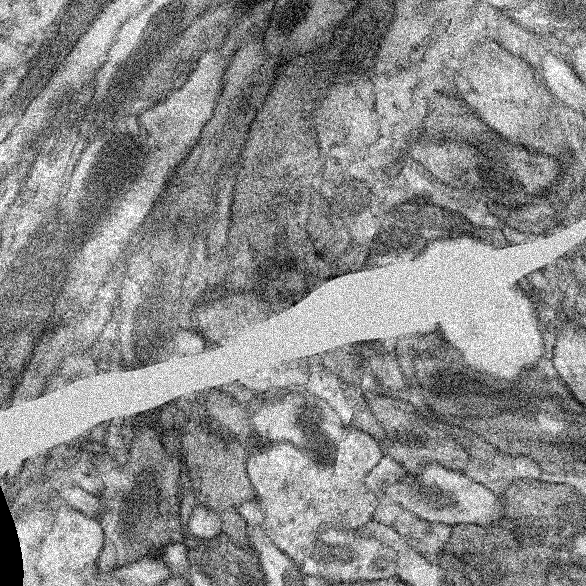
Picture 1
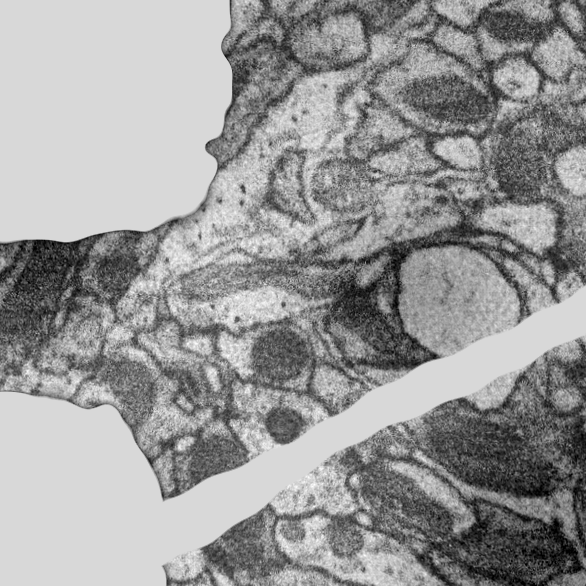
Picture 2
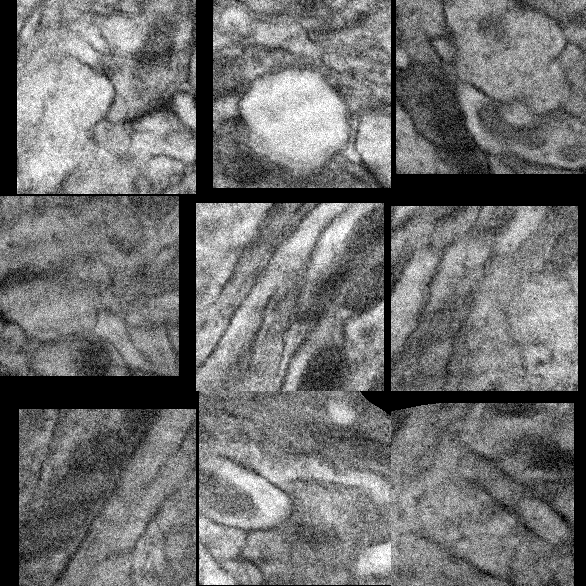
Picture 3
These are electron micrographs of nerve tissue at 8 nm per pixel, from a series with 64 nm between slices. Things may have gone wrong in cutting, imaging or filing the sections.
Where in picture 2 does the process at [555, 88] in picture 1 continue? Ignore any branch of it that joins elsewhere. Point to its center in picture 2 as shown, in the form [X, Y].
[514, 77]

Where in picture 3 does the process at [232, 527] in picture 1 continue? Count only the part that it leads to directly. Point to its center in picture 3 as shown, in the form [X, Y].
[419, 48]

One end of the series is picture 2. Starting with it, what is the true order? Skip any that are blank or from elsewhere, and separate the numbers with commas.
2, 3, 1

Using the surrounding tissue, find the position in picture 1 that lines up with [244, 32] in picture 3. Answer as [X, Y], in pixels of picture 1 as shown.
[420, 191]

